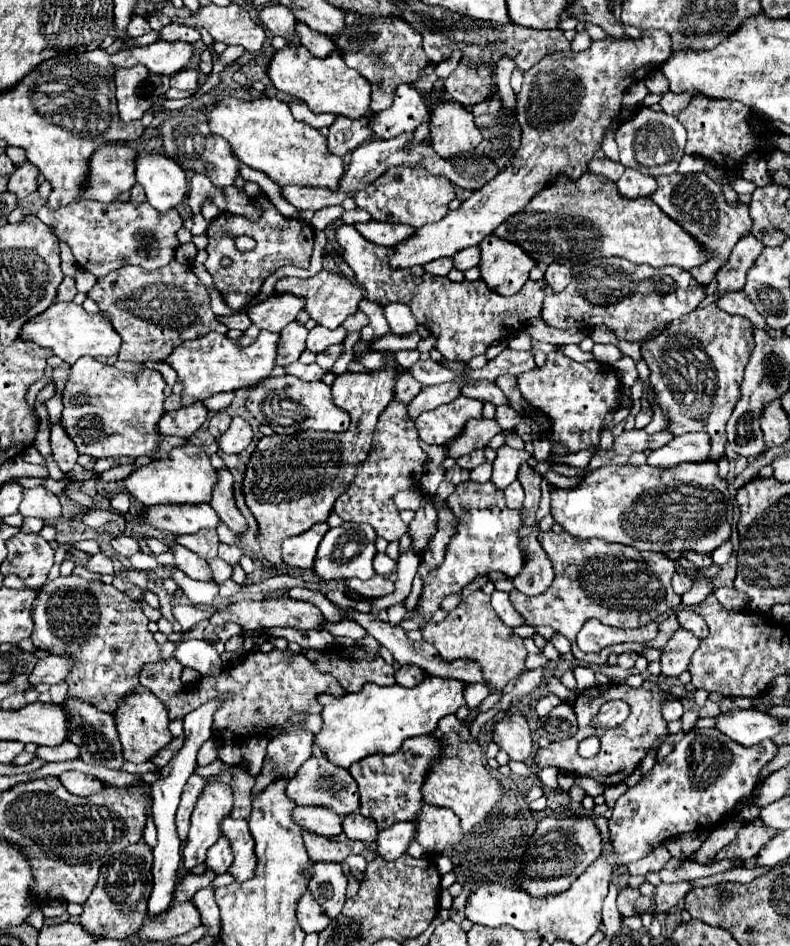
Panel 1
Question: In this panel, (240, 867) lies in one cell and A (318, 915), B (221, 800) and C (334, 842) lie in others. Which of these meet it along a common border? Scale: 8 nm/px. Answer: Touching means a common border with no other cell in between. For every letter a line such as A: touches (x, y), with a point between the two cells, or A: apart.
A: apart
B: touches (221, 824)
C: apart

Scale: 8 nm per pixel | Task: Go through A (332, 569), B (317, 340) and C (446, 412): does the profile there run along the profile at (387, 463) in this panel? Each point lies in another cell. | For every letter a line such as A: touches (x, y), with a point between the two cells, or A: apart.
A: touches (364, 522)
B: apart
C: touches (415, 428)

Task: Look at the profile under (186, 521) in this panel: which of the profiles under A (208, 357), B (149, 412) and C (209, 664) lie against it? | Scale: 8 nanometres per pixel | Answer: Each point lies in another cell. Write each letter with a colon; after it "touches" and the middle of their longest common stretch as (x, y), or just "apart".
A: apart
B: apart
C: apart

